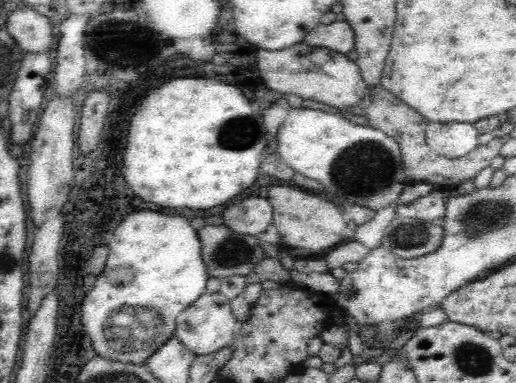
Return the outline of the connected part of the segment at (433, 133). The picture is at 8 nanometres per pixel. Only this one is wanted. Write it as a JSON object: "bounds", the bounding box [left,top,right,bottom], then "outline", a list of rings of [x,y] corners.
{"bounds":[425,121,478,158],"outline":[[[465,121],[428,122],[425,127],[427,144],[440,155],[458,158],[478,145],[478,131]]]}

